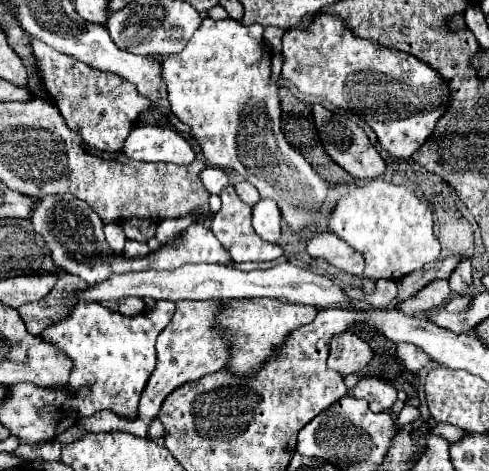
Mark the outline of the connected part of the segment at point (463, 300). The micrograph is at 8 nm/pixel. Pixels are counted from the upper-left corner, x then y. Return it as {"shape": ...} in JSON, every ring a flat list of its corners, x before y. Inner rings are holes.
{"shape":[[454,295,454,297,444,305,444,309,446,309,446,311,462,311,462,309,468,307,468,303,470,303,470,295]]}

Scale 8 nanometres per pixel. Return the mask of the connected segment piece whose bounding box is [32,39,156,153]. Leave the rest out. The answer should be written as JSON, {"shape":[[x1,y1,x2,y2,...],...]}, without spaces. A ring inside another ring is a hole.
{"shape":[[32,39,32,51,44,91,54,101,68,127,72,131,78,131,82,139,86,139,88,145,98,151,122,151,126,137,136,127,138,115,146,109,156,109,150,99,138,93,136,85,118,75,90,69,88,65,68,55,60,55,58,51,48,49,46,43,40,43,38,39]]}

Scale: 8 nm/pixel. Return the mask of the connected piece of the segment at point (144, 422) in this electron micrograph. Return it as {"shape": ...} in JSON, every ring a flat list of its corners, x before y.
{"shape":[[180,301,176,303,176,311,172,315,172,321,168,323,168,327,158,335,156,341,156,351,158,351,158,363,156,369,152,371,142,397,140,397,138,411,139,417,130,421,122,417,118,417,112,411,98,411,90,417,82,417,78,419,74,425,82,427,82,425,94,425,94,431,126,431,139,437,146,437,148,423,150,419,156,417,156,413,160,411,162,401,180,385,188,383,188,381,196,381,208,373,216,373,220,369,224,369,224,365,228,363,228,355,226,355,226,347,220,341,220,327,214,323,216,313,220,311,222,303,218,301]]}

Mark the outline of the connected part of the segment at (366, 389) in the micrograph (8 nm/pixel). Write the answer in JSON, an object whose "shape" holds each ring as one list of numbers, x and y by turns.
{"shape":[[362,377,350,395,356,399,366,399,374,413,388,411,396,403,396,389,378,377]]}

